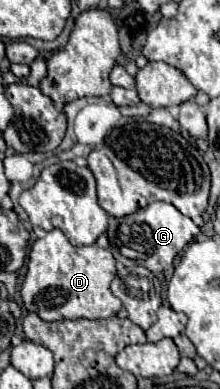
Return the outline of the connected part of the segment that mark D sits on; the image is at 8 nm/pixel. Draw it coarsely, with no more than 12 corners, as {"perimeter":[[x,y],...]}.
{"perimeter":[[51,230],[23,306],[47,322],[115,316],[115,258]]}

